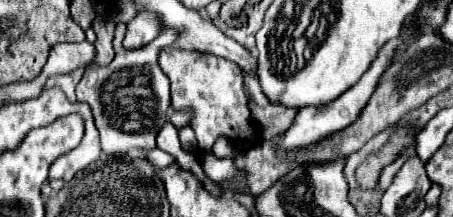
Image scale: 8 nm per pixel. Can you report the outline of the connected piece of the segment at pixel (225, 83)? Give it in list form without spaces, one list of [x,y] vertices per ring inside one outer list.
[[[163,48],[159,52],[159,66],[171,80],[171,108],[193,108],[191,128],[197,136],[201,150],[211,152],[213,142],[219,134],[227,136],[233,144],[241,144],[241,140],[249,140],[249,146],[255,144],[257,130],[249,120],[247,96],[243,92],[243,76],[241,68],[231,60],[217,56],[203,56],[189,50],[179,48]]]

